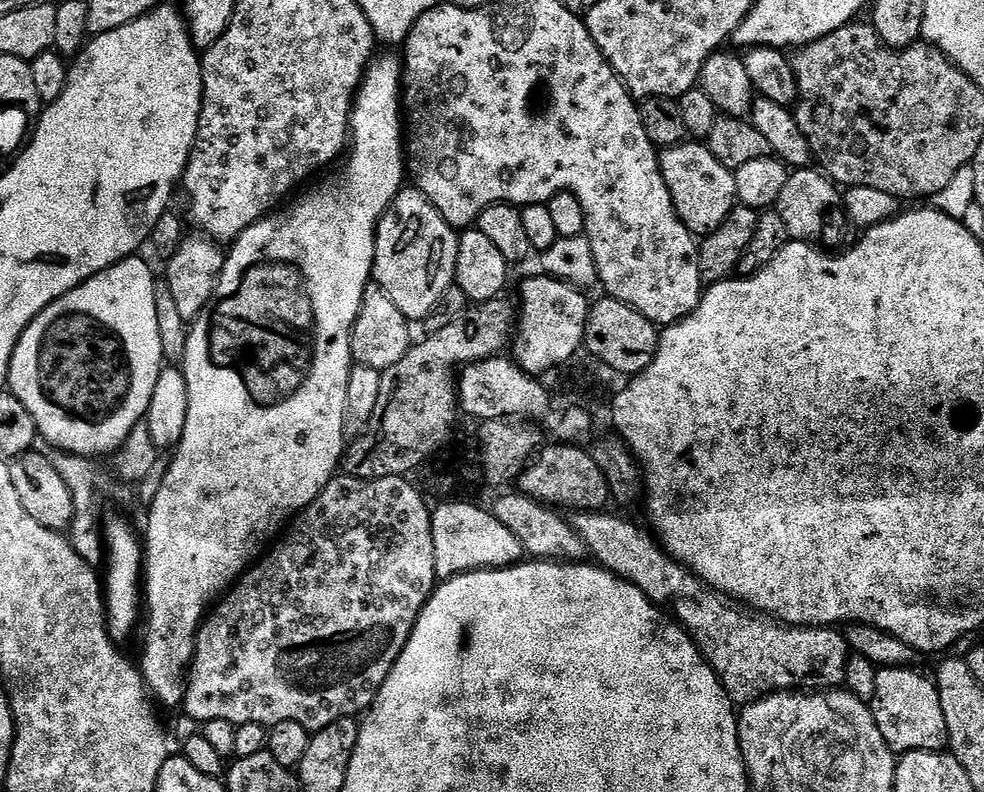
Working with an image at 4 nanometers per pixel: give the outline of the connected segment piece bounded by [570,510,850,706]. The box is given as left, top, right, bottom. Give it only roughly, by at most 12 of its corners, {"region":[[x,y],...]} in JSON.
{"region":[[611,511],[570,523],[599,567],[670,610],[733,705],[836,690],[843,631],[709,588]]}

